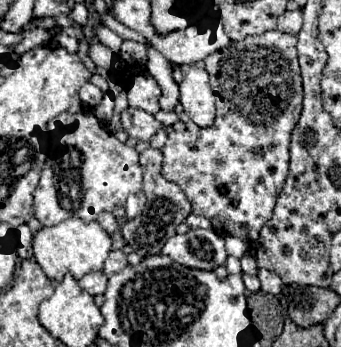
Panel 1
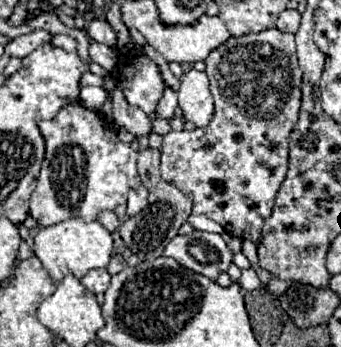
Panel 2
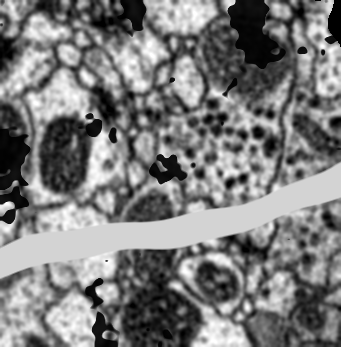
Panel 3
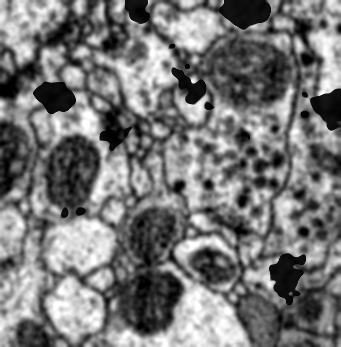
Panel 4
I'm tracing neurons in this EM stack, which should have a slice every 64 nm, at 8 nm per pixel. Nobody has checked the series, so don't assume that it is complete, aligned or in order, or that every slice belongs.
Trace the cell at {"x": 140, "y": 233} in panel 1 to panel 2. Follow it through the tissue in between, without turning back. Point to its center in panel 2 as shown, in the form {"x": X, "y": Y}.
{"x": 147, "y": 235}

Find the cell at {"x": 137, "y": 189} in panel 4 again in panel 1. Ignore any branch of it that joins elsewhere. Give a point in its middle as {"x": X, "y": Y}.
{"x": 135, "y": 204}

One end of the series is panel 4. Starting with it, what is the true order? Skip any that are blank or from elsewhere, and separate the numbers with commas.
4, 3, 2, 1

